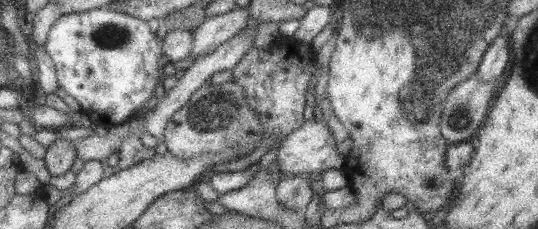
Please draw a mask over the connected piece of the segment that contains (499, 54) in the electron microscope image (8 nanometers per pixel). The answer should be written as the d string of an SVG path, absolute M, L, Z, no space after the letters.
M503 33L487 48L480 66L477 68L476 75L482 81L494 81L505 71L509 57L511 57L510 43L507 41L507 33Z

